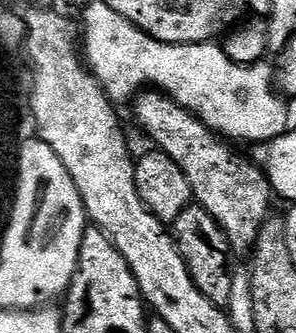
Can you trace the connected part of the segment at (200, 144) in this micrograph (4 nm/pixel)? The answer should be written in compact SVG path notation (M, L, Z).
M143 92L138 95L135 104L135 118L140 128L155 141L158 149L178 164L181 172L185 172L192 199L205 208L213 220L217 220L227 238L227 245L236 255L246 255L254 250L257 232L269 217L267 209L273 199L273 191L263 168L255 165L246 153L238 154L230 141L209 129L196 114L190 114L166 94Z

